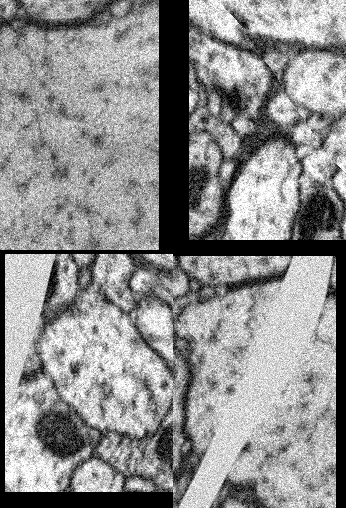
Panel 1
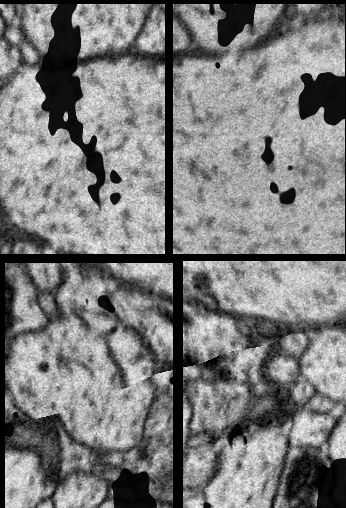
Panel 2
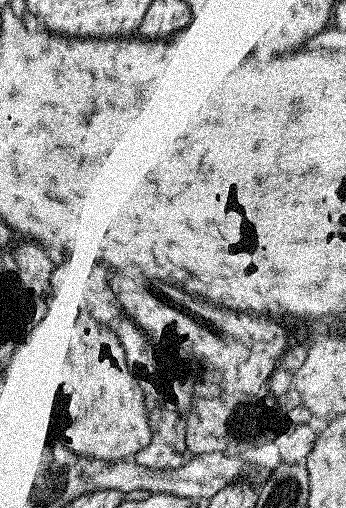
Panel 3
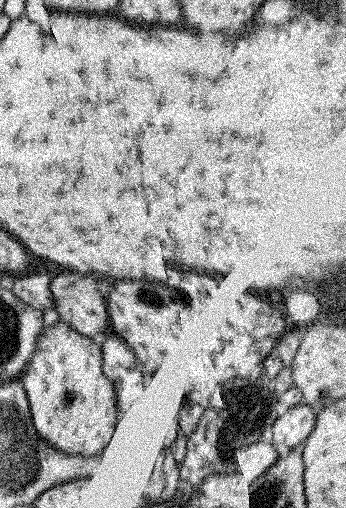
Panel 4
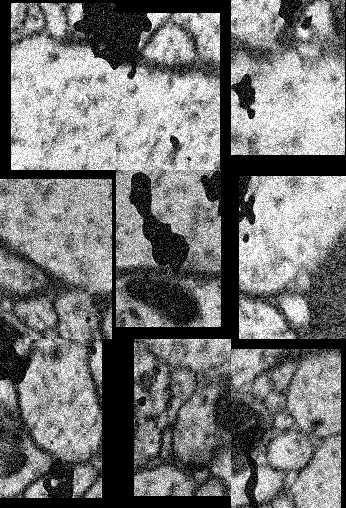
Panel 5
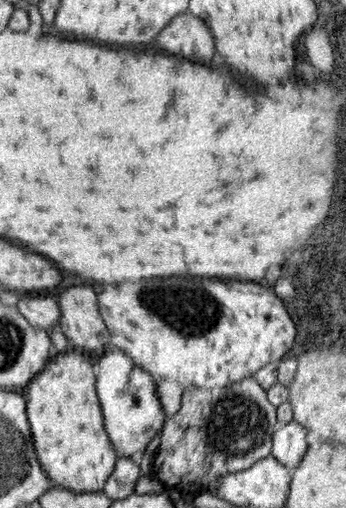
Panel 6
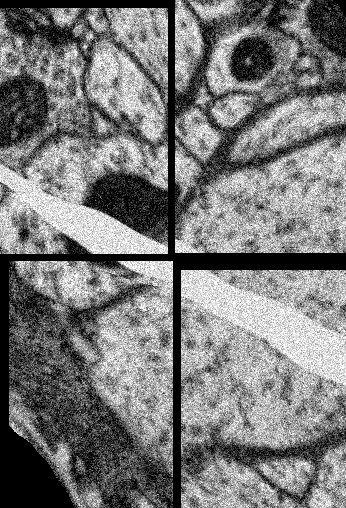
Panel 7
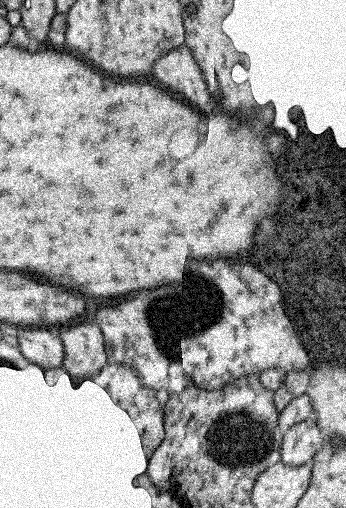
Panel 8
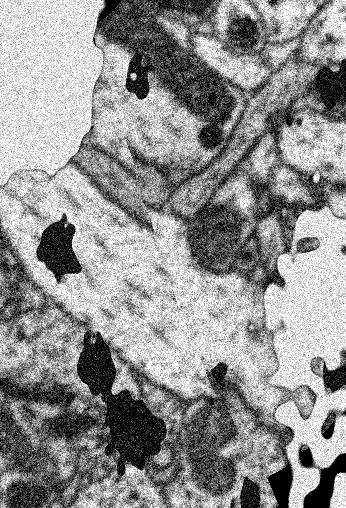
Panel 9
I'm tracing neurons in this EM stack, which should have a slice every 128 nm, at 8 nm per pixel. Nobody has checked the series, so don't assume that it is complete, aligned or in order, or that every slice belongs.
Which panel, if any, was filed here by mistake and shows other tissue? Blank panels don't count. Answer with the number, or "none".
9

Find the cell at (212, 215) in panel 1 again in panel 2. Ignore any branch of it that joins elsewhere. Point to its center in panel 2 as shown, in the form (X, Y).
(149, 462)

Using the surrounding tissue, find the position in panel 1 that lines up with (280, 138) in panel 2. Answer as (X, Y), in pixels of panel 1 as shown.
(112, 119)

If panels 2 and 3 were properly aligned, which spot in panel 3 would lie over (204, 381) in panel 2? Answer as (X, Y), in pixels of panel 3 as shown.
(206, 392)

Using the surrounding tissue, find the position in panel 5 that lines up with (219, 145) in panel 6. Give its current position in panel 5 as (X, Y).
(206, 151)

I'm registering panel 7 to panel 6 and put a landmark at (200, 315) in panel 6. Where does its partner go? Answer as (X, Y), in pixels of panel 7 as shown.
(117, 204)

